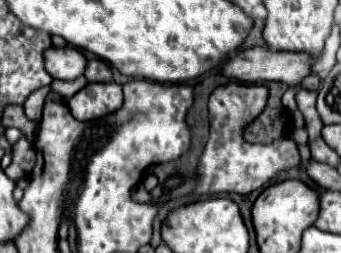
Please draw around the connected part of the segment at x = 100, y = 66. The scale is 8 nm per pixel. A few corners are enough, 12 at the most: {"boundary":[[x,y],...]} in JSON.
{"boundary":[[103,60],[87,62],[89,82],[111,82],[111,70]]}

